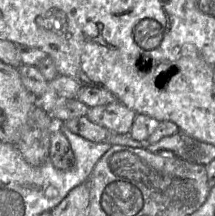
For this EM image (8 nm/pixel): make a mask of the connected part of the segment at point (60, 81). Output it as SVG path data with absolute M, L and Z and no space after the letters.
M58 76L48 82L45 92L39 96L37 105L51 117L52 113L70 99L77 99L81 85L69 76Z

